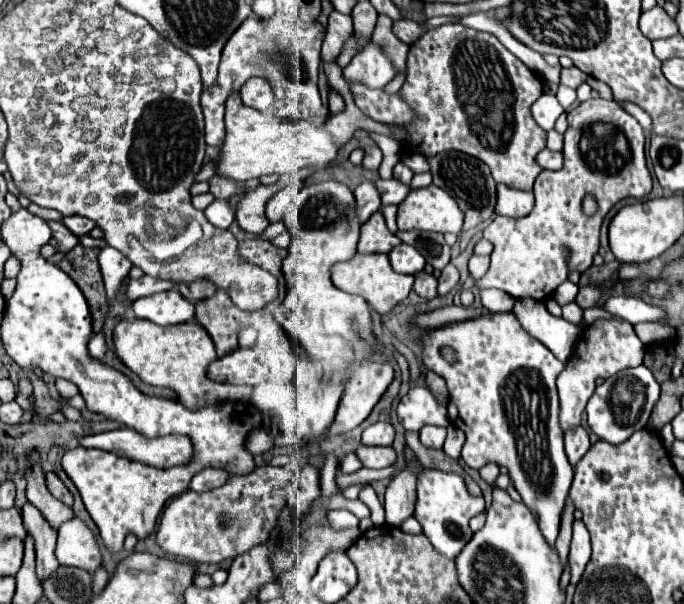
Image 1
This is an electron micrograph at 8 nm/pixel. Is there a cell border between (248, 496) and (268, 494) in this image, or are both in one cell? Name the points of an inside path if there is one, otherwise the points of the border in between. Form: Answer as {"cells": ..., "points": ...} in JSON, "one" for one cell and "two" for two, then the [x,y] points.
{"cells":"one","points":[[267,493]]}

